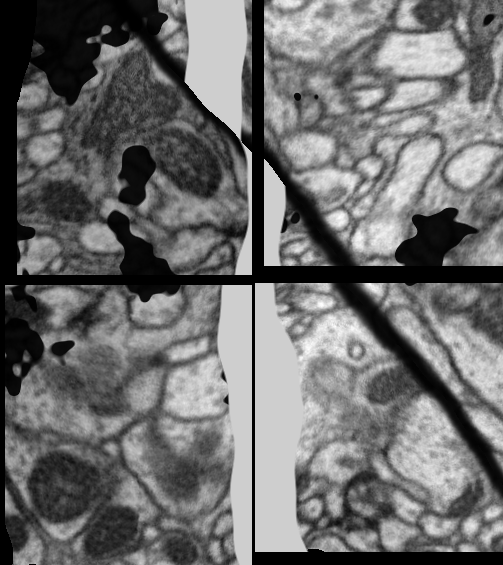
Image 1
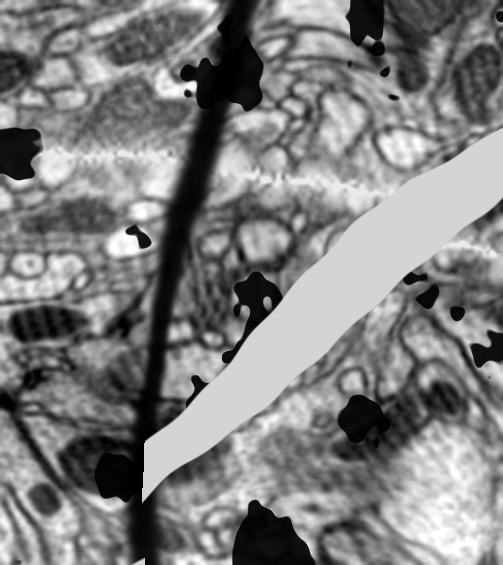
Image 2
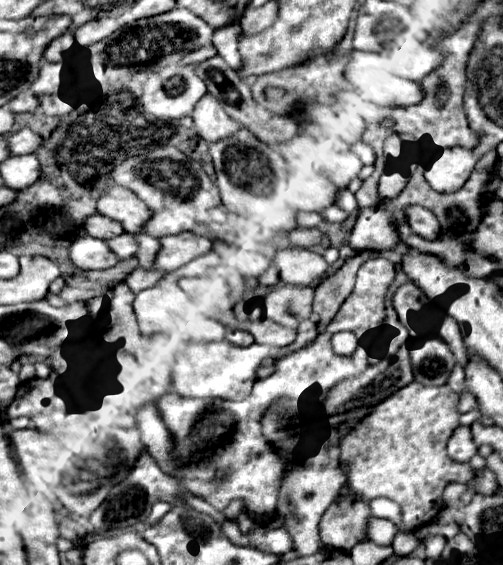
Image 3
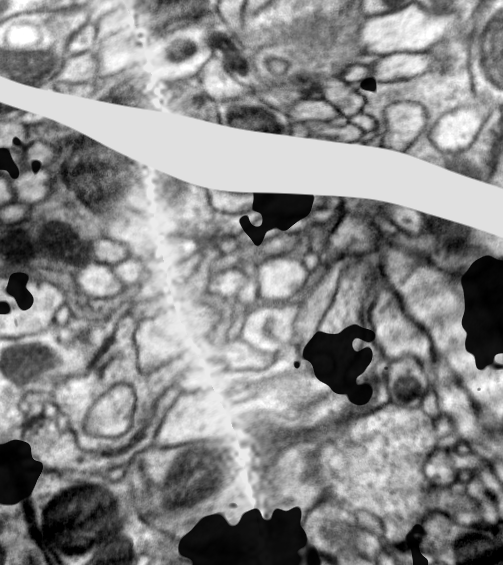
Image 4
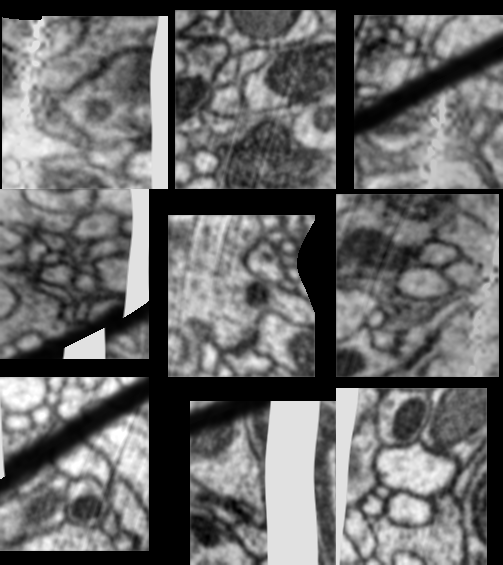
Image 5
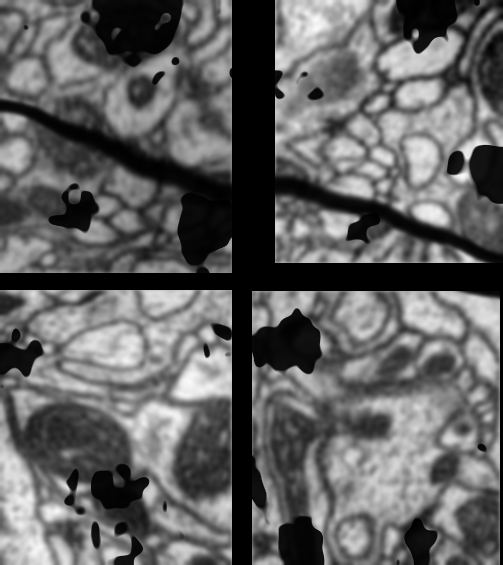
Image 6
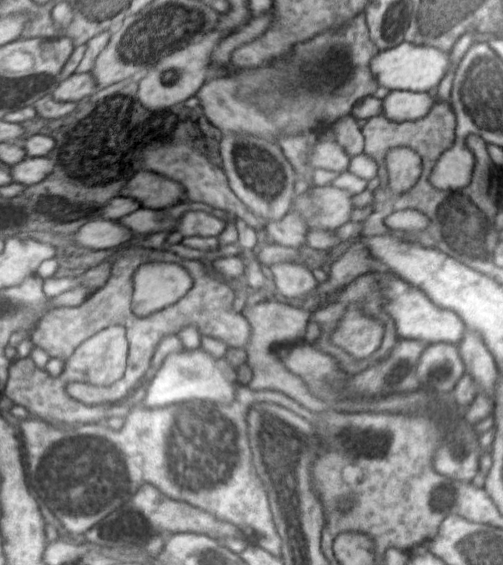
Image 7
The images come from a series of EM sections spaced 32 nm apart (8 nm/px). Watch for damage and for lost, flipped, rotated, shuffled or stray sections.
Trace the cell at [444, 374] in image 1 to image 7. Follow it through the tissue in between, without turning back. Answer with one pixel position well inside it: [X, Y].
[416, 319]

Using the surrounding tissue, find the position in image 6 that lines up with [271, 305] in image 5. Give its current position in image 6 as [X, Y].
[455, 475]

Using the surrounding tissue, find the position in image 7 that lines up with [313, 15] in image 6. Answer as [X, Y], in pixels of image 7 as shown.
[313, 2]

